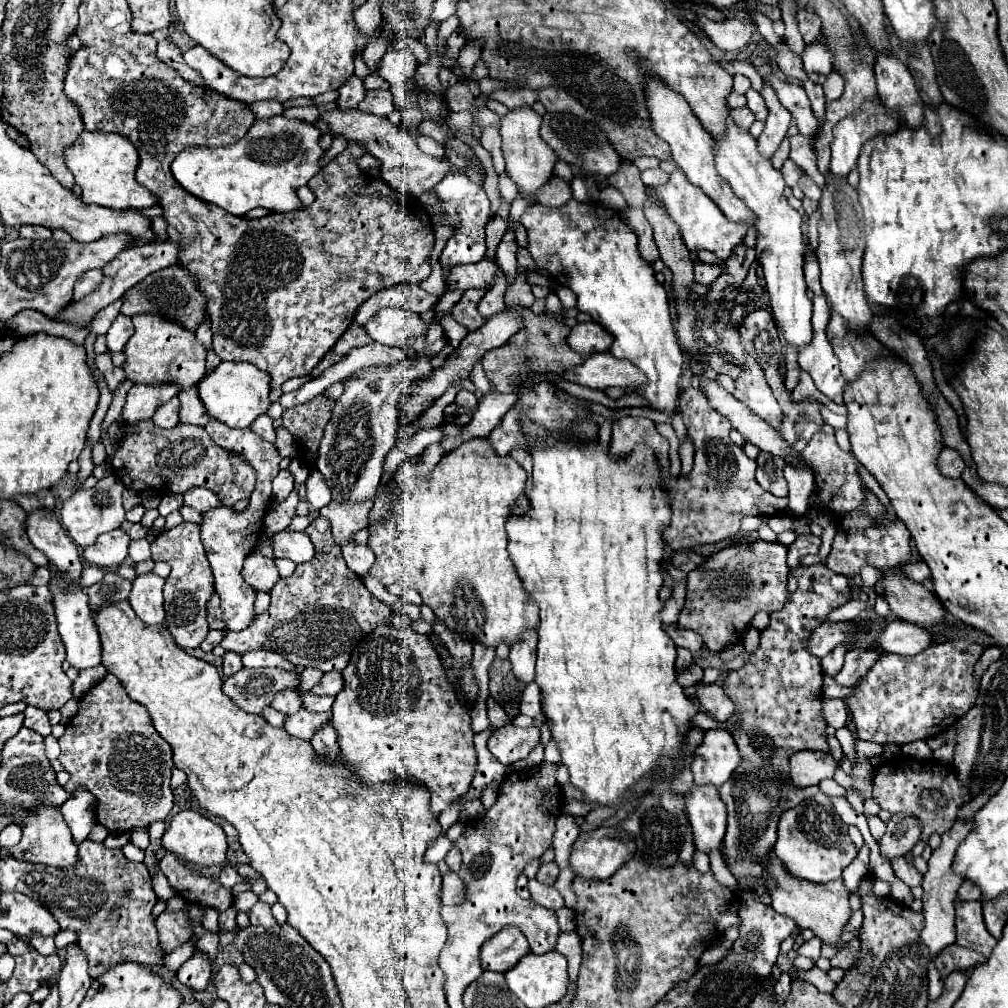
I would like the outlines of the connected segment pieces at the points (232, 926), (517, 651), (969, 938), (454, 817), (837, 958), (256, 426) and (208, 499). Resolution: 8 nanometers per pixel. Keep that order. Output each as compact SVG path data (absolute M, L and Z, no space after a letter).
M230 906L224 912L220 912L220 928L232 930L232 932L236 930L236 908L234 906Z
M526 632L522 634L522 642L516 642L510 648L510 664L512 674L518 682L530 684L534 682L534 664L536 664L536 634Z
M956 898L956 944L972 948L986 958L994 948L994 936L986 930L982 918L982 902L960 902Z
M454 802L448 810L444 810L444 812L438 816L438 822L440 822L440 826L442 826L442 834L444 834L452 824L456 824L456 822L458 822L458 802Z
M853 938L842 952L838 952L830 959L831 967L842 968L845 971L849 970L852 967L854 958L859 955L859 951L859 939Z
M262 414L258 416L252 424L250 424L250 430L254 430L260 438L268 440L268 442L274 442L276 438L276 432L274 432L274 426L272 426L272 418L268 414Z
M194 488L184 494L184 502L198 512L206 512L206 510L218 506L218 496L206 488Z

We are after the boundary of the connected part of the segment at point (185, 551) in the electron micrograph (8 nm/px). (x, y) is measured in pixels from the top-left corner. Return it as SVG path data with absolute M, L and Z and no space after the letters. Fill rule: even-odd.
M182 522L172 530L164 530L150 546L152 560L160 560L172 566L172 572L164 584L164 610L168 630L180 648L198 648L208 634L206 604L214 594L212 570L200 542L200 526L192 522Z

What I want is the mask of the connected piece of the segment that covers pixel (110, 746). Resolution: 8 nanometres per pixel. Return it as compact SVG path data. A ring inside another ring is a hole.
M114 674L80 698L80 708L60 738L60 762L70 772L68 794L76 786L86 786L96 796L96 818L110 832L148 828L156 820L166 820L172 810L172 748L152 726L148 710L134 702Z

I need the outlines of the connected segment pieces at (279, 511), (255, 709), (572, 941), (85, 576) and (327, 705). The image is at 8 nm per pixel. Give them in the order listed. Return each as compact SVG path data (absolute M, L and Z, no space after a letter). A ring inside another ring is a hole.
M292 490L290 496L282 502L282 504L276 504L266 513L266 520L264 520L264 526L270 534L276 534L276 532L282 532L292 516L294 516L294 510L298 506L298 492Z
M242 668L224 680L222 690L246 712L260 714L272 704L278 690L296 690L300 682L300 672L290 672L282 668Z
M562 932L558 936L556 942L556 952L562 952L568 960L568 974L570 974L570 982L576 982L578 976L578 968L580 968L580 938L576 936L576 932Z
M96 566L85 567L80 576L80 586L82 586L82 588L84 589L87 589L92 584L95 584L96 582L100 581L103 576L104 572L102 569Z
M308 692L308 694L302 694L302 702L304 702L306 710L310 710L310 712L326 712L326 710L332 708L334 698L330 698L330 696L314 696L314 694Z

